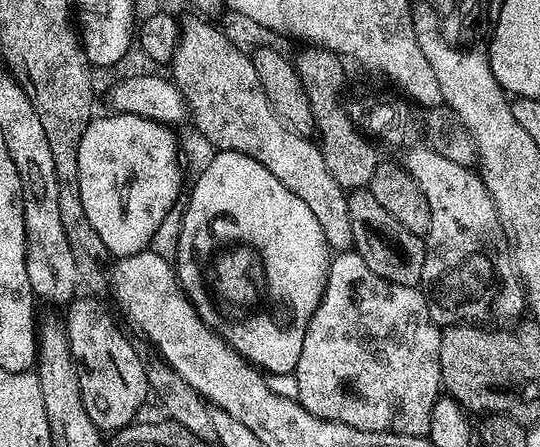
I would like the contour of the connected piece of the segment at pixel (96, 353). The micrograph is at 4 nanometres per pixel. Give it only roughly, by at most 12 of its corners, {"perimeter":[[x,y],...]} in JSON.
{"perimeter":[[93,297],[64,314],[87,415],[134,424],[146,362]]}

